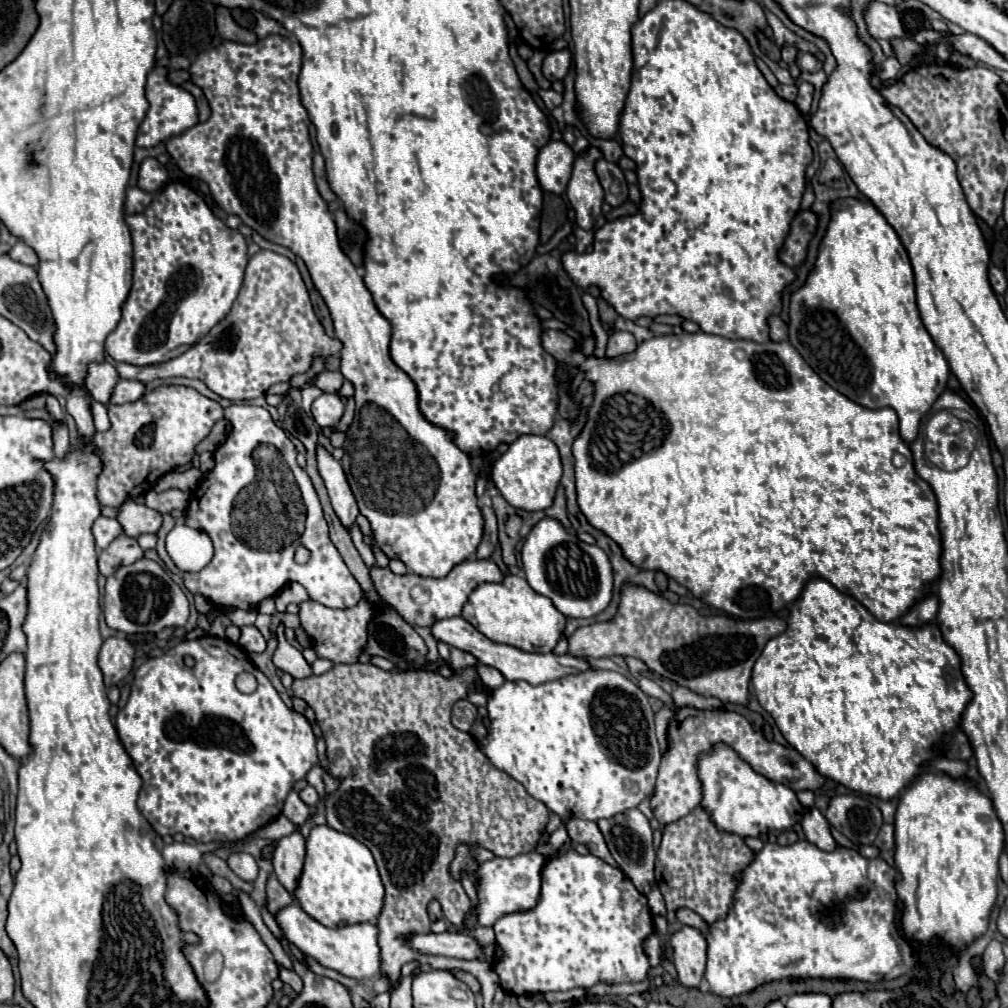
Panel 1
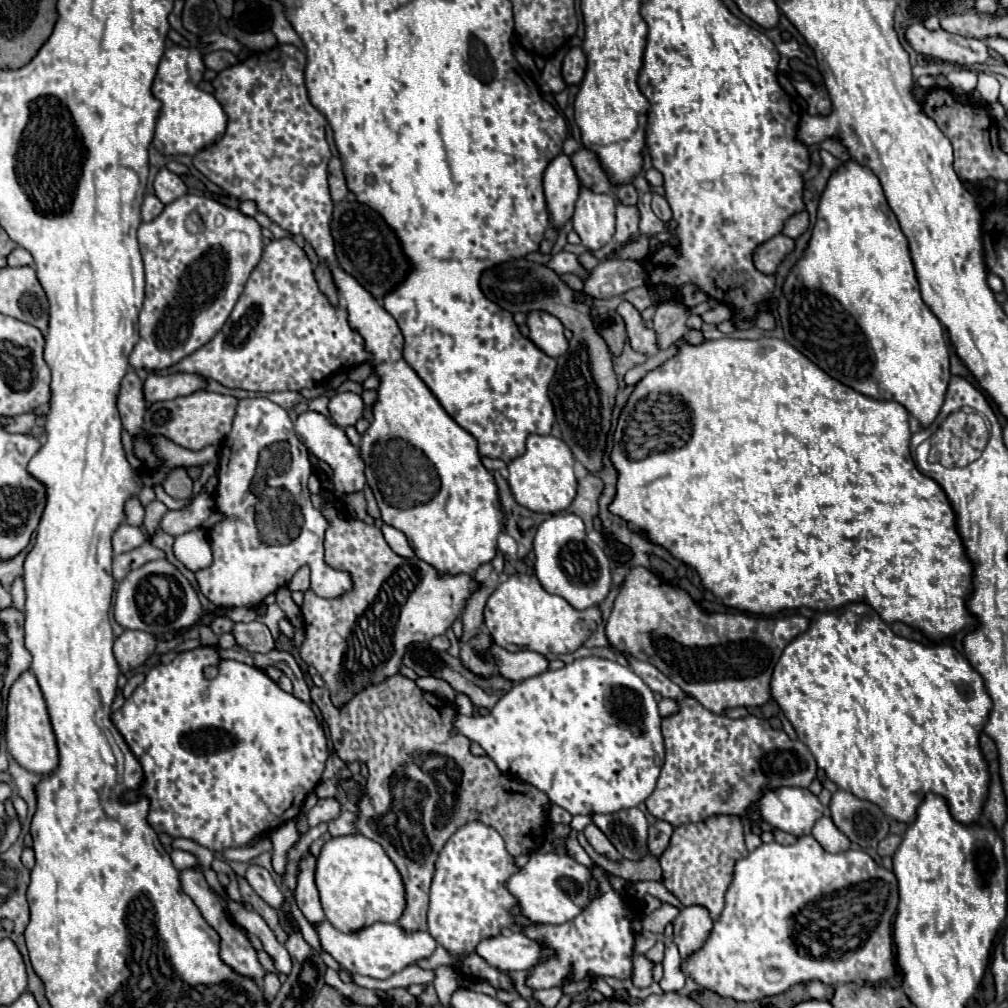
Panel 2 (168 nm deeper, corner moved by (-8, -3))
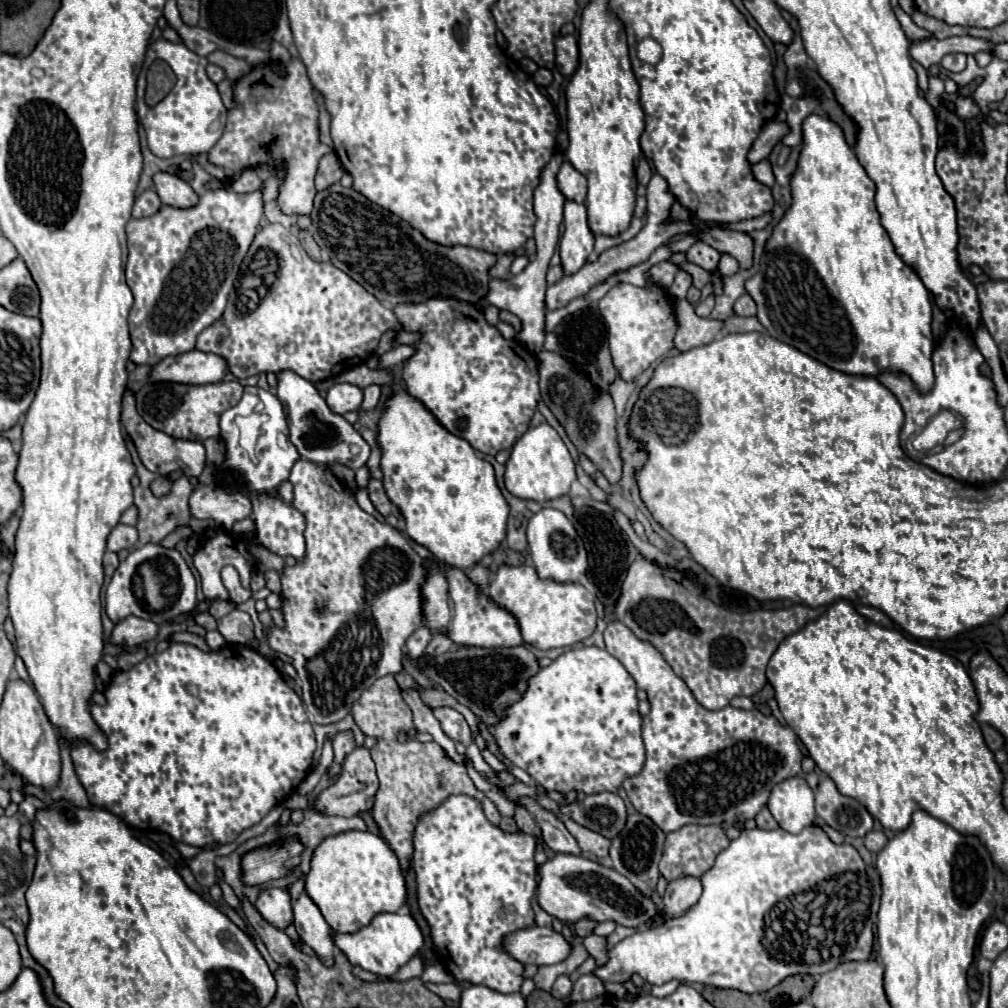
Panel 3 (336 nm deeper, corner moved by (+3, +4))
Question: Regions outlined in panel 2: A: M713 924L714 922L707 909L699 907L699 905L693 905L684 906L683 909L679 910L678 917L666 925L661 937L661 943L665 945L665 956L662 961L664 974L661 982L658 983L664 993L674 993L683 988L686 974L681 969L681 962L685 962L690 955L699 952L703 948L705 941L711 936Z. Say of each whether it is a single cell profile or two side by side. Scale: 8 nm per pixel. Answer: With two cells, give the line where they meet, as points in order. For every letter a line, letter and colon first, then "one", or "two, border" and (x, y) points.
A: two, border (672, 922), (673, 942), (682, 961)

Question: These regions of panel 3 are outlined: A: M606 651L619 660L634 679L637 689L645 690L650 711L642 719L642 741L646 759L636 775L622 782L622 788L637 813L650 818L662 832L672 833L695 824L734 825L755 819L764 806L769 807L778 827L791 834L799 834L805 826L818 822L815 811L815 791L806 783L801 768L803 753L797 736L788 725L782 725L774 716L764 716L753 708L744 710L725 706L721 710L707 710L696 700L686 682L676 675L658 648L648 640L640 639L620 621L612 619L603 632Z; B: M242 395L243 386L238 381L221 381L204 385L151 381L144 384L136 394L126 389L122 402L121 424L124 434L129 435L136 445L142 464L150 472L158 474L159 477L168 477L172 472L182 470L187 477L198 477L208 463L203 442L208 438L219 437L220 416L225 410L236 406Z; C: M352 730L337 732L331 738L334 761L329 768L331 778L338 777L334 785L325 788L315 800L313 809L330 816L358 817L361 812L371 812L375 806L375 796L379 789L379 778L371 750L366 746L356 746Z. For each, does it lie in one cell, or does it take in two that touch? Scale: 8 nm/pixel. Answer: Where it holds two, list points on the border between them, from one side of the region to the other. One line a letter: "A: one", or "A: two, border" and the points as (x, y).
A: two, border (803, 775), (788, 777), (777, 784), (770, 791), (766, 802), (767, 805)
B: two, border (135, 394), (134, 405), (137, 413), (155, 429), (172, 437), (196, 439), (202, 443)
C: two, border (355, 745), (343, 759), (338, 776)

